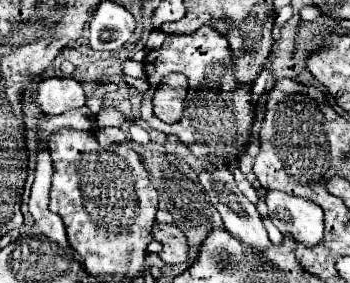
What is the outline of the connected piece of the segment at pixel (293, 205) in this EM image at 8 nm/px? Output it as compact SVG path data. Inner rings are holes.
M268 191L266 205L268 217L284 235L308 247L316 245L322 239L324 215L314 201L284 191Z

